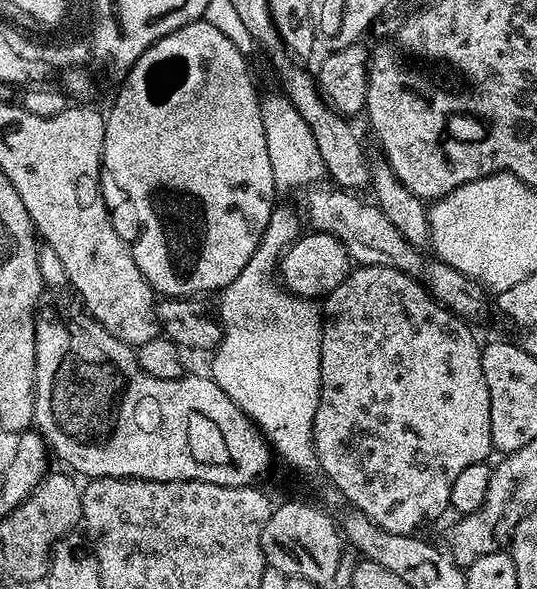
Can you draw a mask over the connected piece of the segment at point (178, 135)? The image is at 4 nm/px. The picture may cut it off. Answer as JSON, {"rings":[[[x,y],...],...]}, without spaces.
{"rings":[[[197,20],[164,38],[160,38],[130,67],[130,72],[125,80],[121,81],[118,97],[110,108],[110,113],[105,113],[106,129],[104,130],[104,146],[102,147],[102,160],[105,171],[109,172],[112,179],[126,191],[130,204],[134,207],[134,216],[138,219],[138,237],[132,240],[134,261],[150,283],[150,287],[162,298],[198,298],[202,292],[221,293],[227,288],[248,266],[248,258],[256,254],[256,246],[260,246],[260,238],[264,238],[264,230],[268,230],[268,222],[274,217],[274,192],[276,185],[272,174],[272,161],[268,158],[268,138],[264,138],[264,118],[260,95],[254,89],[254,80],[250,77],[250,68],[246,65],[247,57],[236,47],[230,39],[216,26],[205,20]]]}

